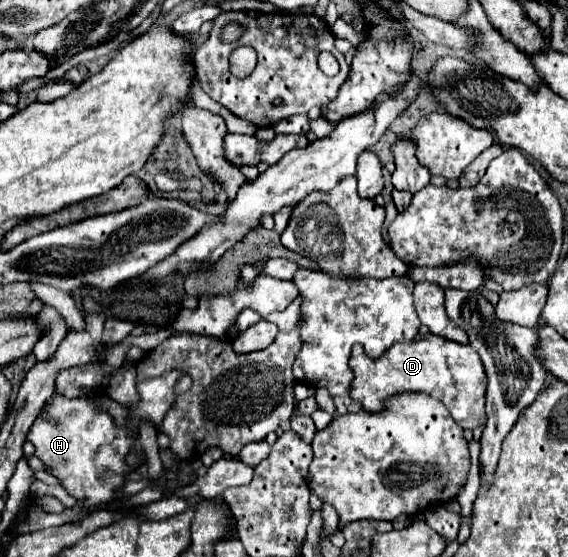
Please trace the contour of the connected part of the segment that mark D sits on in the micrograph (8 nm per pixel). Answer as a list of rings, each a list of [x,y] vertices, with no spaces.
[[[418,335],[410,343],[394,343],[382,359],[370,359],[360,345],[354,345],[352,349],[352,359],[350,367],[354,371],[354,381],[350,389],[350,397],[354,401],[360,401],[366,411],[382,411],[386,401],[394,395],[400,393],[426,393],[432,397],[438,397],[446,409],[450,411],[452,419],[462,427],[462,429],[476,429],[478,425],[486,423],[486,371],[482,367],[482,361],[478,359],[478,353],[470,345],[458,345],[450,339],[442,339],[438,335]]]

